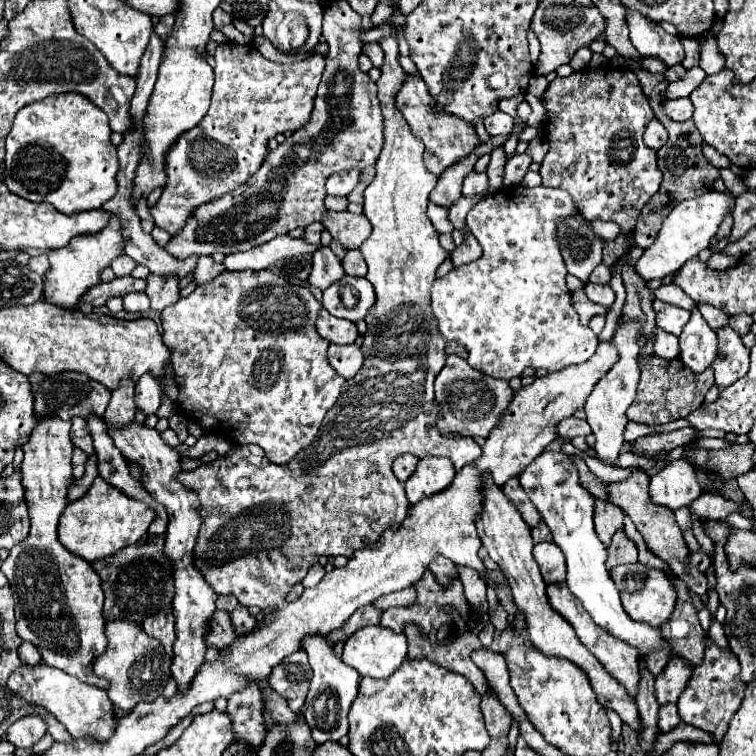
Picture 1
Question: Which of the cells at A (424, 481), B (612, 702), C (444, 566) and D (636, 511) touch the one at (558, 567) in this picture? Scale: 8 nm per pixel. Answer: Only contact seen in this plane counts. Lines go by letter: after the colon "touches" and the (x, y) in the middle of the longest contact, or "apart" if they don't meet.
A: apart
B: touches (538, 565)
C: apart
D: apart

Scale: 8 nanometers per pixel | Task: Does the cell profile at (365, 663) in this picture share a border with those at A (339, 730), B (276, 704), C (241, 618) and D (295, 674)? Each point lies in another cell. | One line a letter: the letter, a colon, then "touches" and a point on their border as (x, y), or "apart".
A: touches (350, 666)
B: apart
C: apart
D: apart

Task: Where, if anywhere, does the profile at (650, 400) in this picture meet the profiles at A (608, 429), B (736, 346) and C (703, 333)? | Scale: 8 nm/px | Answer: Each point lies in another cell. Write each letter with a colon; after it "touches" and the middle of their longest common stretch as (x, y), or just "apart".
A: touches (636, 388)
B: touches (713, 375)
C: touches (690, 369)

